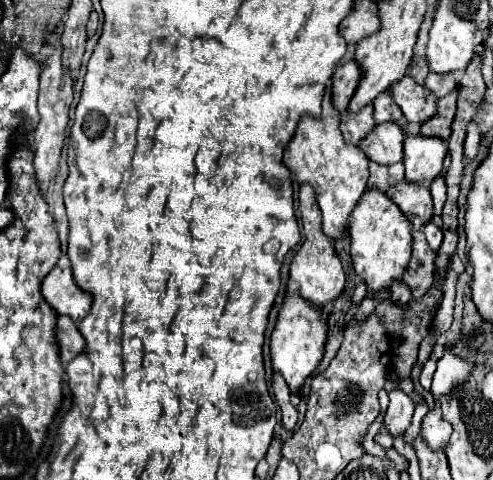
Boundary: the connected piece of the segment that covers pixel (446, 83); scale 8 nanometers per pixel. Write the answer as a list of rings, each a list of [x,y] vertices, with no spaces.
[[[430,73],[424,85],[430,87],[430,91],[436,93],[438,97],[444,97],[444,95],[450,93],[452,89],[456,89],[456,79],[454,79],[452,73],[448,73],[448,75],[436,75],[436,73]]]

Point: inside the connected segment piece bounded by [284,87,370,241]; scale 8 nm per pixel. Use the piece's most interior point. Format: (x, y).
(317, 155)

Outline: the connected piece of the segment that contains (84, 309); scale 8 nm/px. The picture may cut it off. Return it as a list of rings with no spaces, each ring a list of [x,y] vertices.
[[[54,267],[44,283],[42,283],[44,299],[58,311],[58,315],[68,315],[76,323],[78,319],[84,319],[92,307],[92,295],[88,291],[82,291],[74,283],[74,275],[70,267]]]

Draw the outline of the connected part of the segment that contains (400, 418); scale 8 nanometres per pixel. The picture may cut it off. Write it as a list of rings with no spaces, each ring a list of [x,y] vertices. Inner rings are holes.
[[[390,391],[388,395],[390,395],[390,405],[388,405],[388,411],[386,411],[384,425],[386,425],[386,429],[392,437],[398,437],[412,423],[414,401],[402,391]]]

